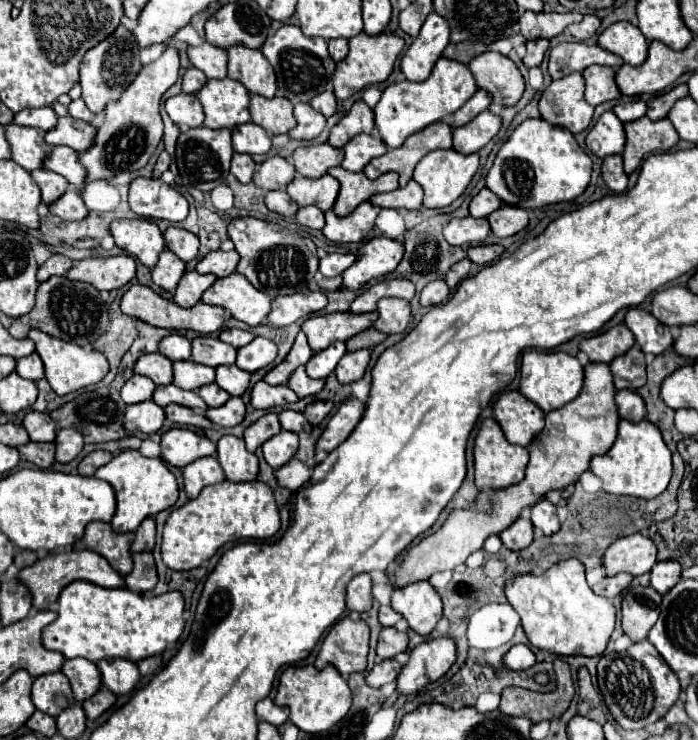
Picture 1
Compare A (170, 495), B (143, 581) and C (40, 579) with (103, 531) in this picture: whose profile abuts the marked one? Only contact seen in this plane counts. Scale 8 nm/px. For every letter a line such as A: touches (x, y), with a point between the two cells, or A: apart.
A: touches (117, 531)
B: touches (132, 566)
C: touches (101, 556)

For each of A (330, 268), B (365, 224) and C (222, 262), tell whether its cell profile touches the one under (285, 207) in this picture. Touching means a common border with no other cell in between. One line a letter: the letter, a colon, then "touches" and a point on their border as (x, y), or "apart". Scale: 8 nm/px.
A: apart
B: apart
C: apart

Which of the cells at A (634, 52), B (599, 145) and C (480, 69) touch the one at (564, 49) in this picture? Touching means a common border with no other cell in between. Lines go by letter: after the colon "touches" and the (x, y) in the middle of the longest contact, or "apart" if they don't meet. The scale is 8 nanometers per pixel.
A: touches (611, 52)
B: apart
C: apart

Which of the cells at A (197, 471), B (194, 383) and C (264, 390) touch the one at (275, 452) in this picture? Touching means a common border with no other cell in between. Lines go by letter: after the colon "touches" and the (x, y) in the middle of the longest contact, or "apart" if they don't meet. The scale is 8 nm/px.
A: apart
B: apart
C: apart

